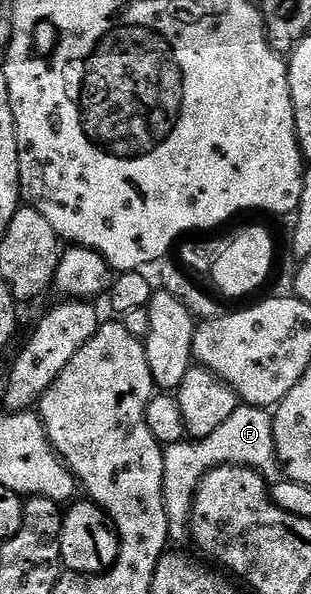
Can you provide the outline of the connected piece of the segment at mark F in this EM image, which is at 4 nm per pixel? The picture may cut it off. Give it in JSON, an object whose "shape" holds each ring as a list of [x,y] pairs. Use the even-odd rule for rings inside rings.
{"shape":[[[239,404],[236,411],[232,411],[232,416],[220,426],[217,431],[212,431],[212,435],[194,439],[183,439],[177,441],[175,445],[165,446],[164,449],[164,503],[168,511],[170,520],[170,535],[176,542],[187,540],[188,526],[190,523],[190,510],[194,507],[194,493],[198,490],[198,482],[201,481],[205,473],[210,469],[215,469],[221,465],[243,465],[246,469],[255,469],[261,473],[267,483],[283,480],[284,470],[278,461],[276,453],[276,439],[274,438],[274,415],[269,408],[260,405]]]}

